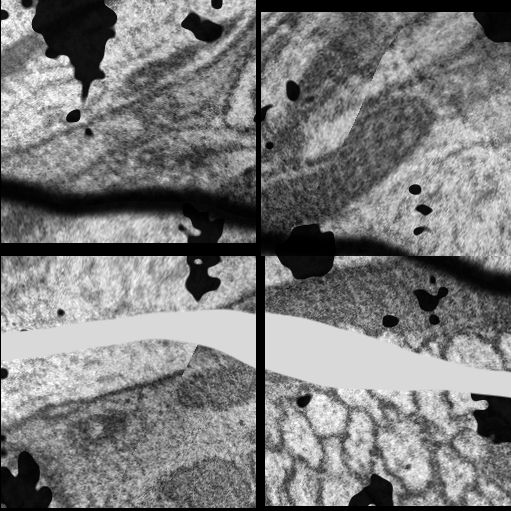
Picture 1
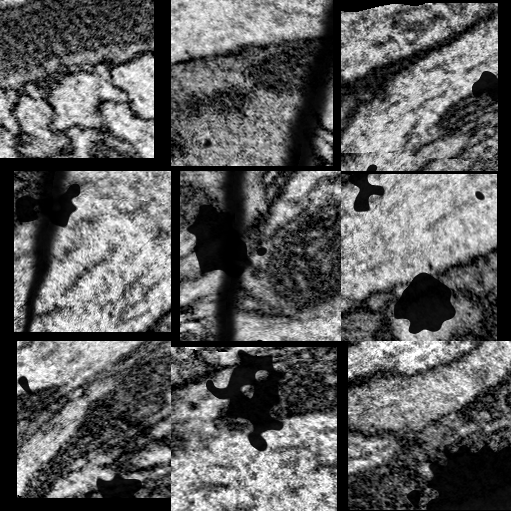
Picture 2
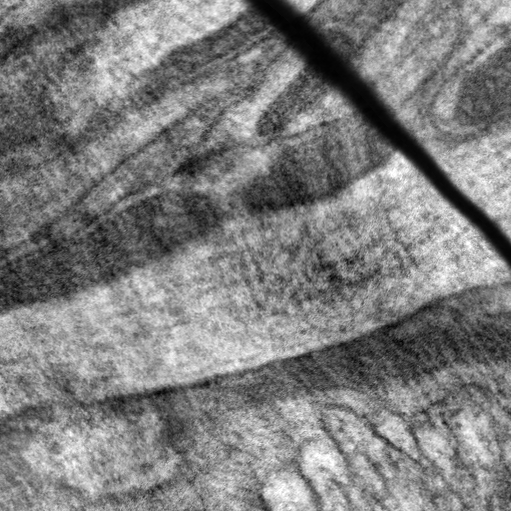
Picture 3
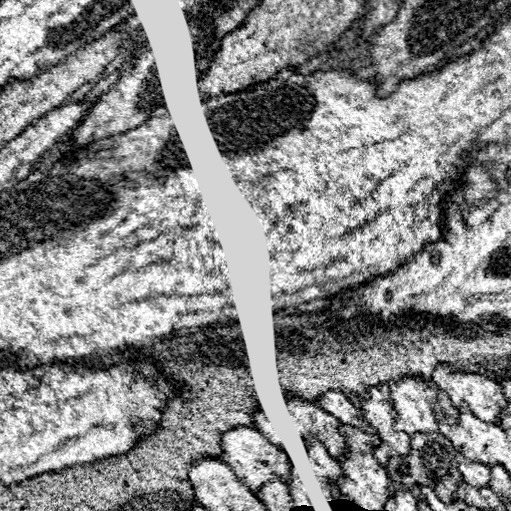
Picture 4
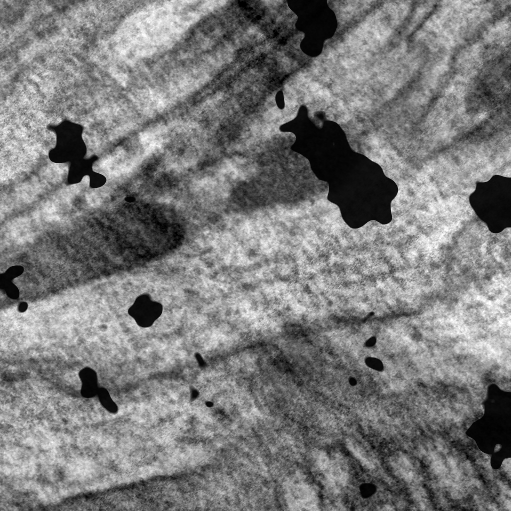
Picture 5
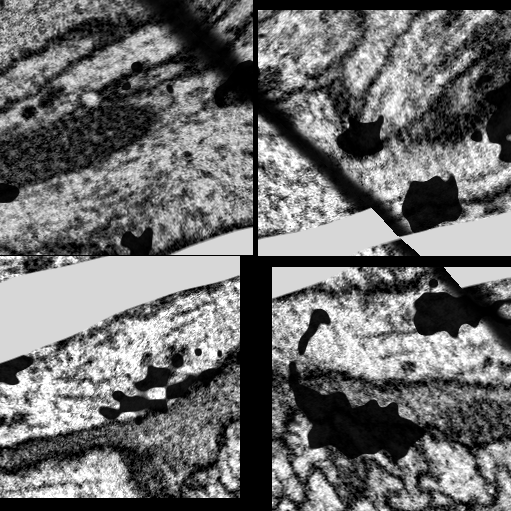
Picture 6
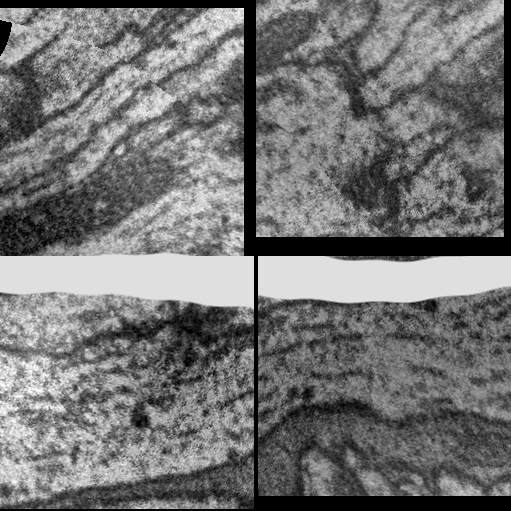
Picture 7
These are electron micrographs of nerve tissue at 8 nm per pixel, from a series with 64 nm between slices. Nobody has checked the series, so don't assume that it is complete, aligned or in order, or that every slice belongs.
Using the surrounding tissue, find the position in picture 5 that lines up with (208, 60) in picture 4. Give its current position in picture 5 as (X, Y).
(265, 102)

